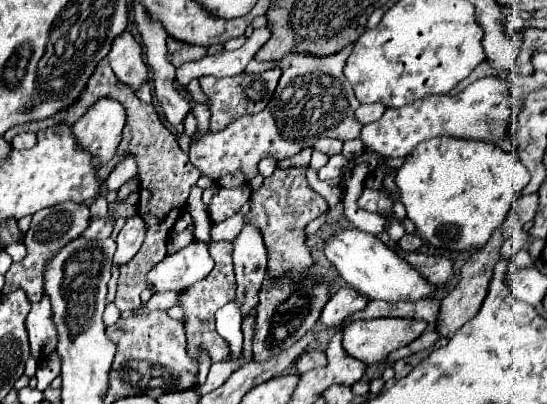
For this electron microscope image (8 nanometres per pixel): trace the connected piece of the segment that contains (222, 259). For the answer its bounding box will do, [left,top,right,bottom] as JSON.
[179,241,235,361]

